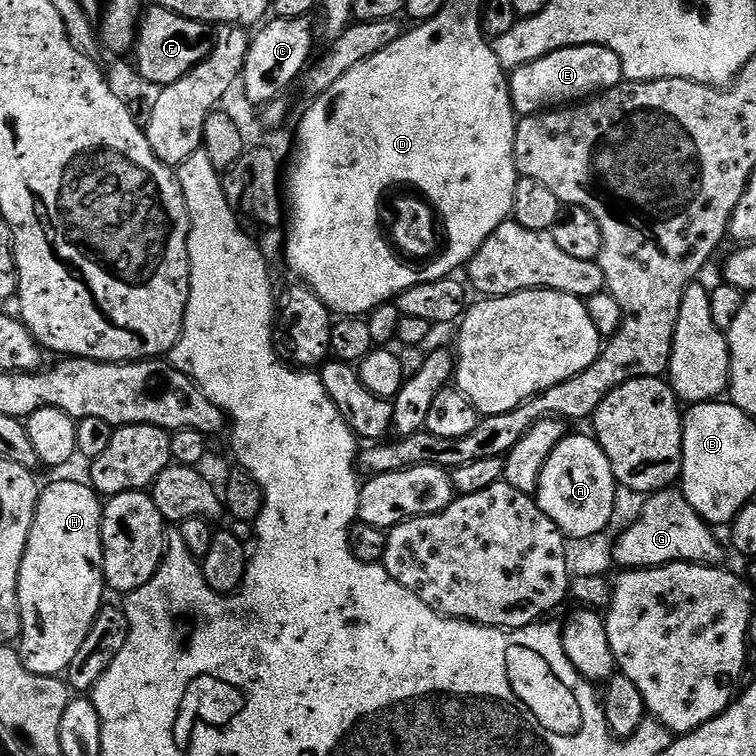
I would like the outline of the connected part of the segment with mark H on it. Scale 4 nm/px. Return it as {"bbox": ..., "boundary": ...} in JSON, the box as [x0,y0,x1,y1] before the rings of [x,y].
{"bbox":[18,480,105,676],"boundary":[[[56,480],[43,485],[18,574],[18,651],[26,670],[34,674],[60,676],[67,673],[105,603],[101,515],[102,500],[91,483]]]}

